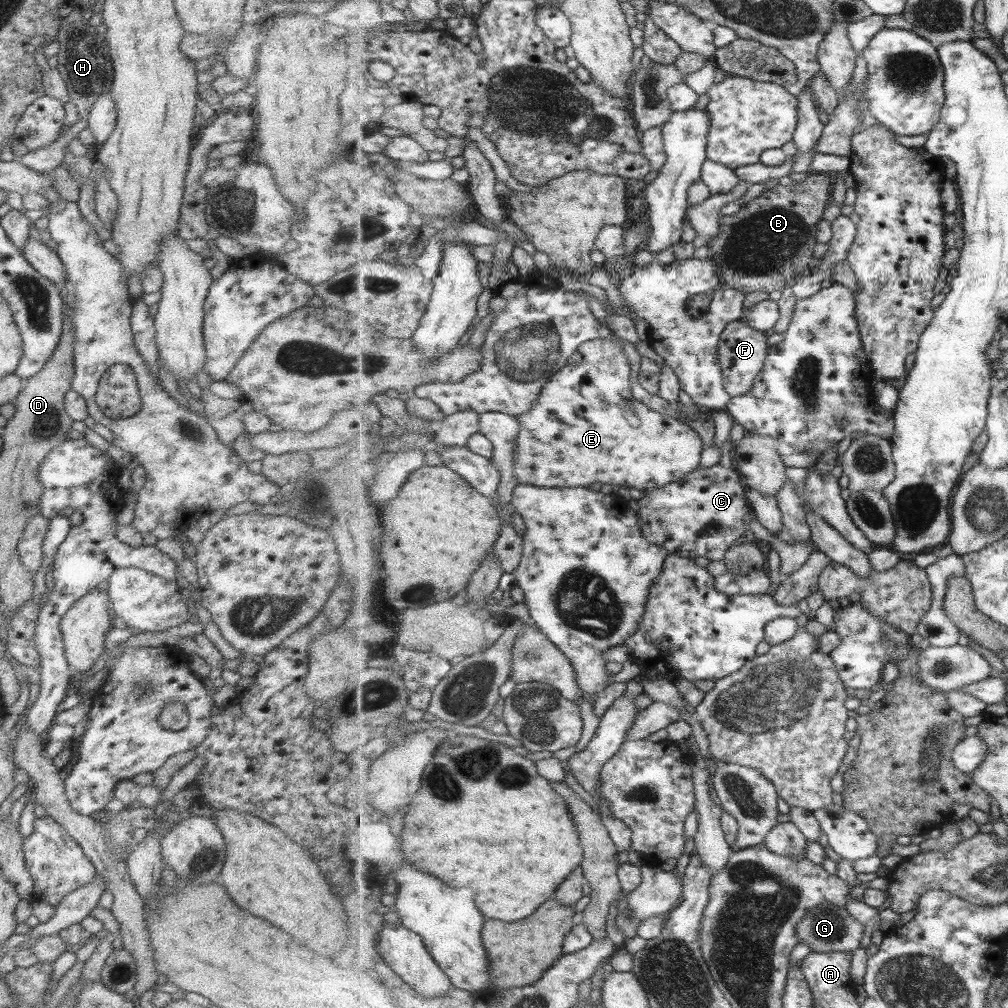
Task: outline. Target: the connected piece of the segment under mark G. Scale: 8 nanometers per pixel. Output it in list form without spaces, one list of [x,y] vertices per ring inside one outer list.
[[[821,905],[811,909],[801,921],[798,922],[799,942],[804,942],[815,952],[826,952],[831,954],[837,950],[857,950],[863,942],[865,936],[865,926],[851,914],[851,910],[846,910],[840,906]]]

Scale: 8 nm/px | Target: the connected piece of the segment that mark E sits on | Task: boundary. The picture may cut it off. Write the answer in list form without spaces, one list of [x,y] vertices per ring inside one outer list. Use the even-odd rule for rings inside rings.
[[[593,340],[585,342],[579,346],[577,353],[569,359],[569,364],[564,366],[552,379],[547,383],[542,390],[542,396],[538,398],[534,408],[527,414],[517,416],[522,424],[522,432],[518,438],[518,456],[516,456],[516,473],[518,474],[519,484],[533,484],[533,486],[547,488],[575,488],[589,487],[591,484],[599,482],[603,485],[627,486],[637,489],[641,492],[646,492],[648,489],[655,490],[663,488],[671,482],[678,482],[686,474],[693,473],[701,464],[701,452],[703,452],[703,440],[699,433],[695,432],[686,423],[671,415],[664,415],[660,412],[651,410],[644,402],[634,397],[632,387],[632,366],[630,358],[623,352],[623,344],[619,340]]]

